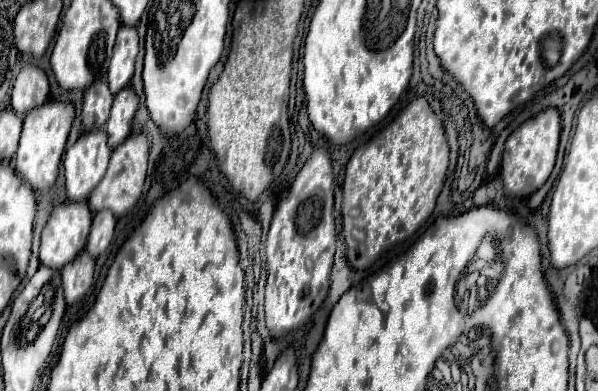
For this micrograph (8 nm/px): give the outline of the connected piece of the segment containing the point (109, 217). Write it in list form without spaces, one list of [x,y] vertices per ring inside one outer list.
[[[97,212],[93,218],[93,228],[89,234],[89,244],[87,244],[87,252],[97,258],[101,252],[107,250],[107,246],[113,240],[113,232],[115,232],[115,216],[113,212]]]

